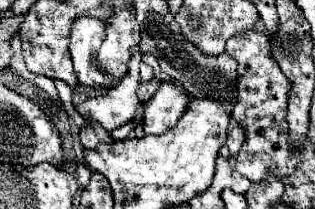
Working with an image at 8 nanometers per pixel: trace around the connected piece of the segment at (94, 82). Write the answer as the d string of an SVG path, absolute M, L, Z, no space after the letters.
M80 16L70 34L70 54L74 60L74 72L82 84L92 90L100 90L108 78L96 70L96 50L104 40L104 22L96 16Z

